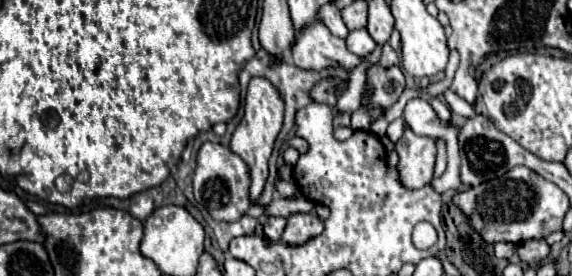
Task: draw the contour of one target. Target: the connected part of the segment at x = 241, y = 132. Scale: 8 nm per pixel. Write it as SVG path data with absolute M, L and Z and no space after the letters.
M252 78L248 84L244 118L236 126L232 140L230 140L230 150L236 152L250 168L250 202L252 204L258 202L258 196L268 178L268 160L270 160L276 136L282 128L282 112L284 112L284 102L280 94L274 90L274 86L264 78Z

